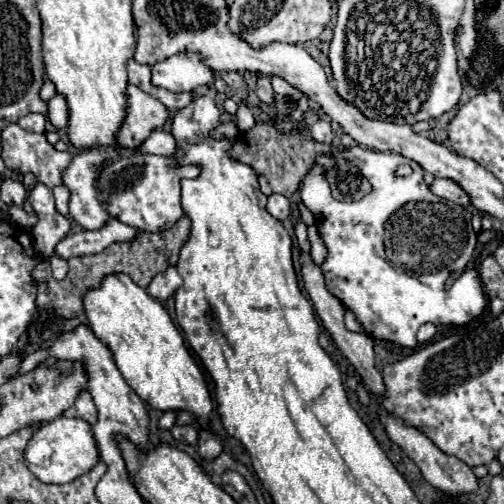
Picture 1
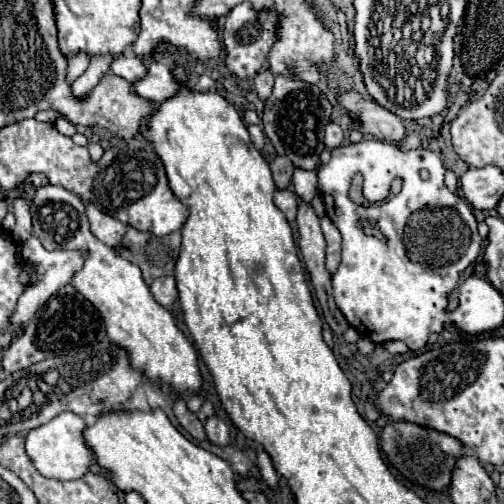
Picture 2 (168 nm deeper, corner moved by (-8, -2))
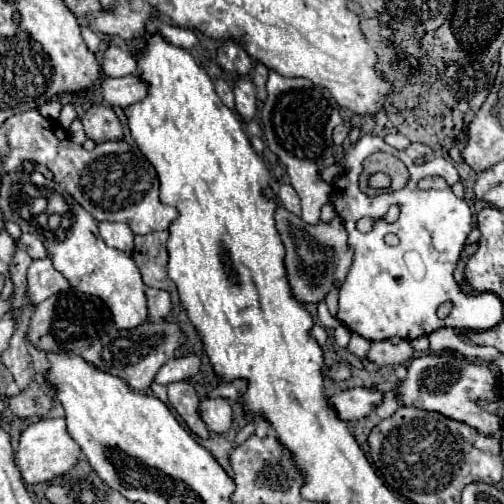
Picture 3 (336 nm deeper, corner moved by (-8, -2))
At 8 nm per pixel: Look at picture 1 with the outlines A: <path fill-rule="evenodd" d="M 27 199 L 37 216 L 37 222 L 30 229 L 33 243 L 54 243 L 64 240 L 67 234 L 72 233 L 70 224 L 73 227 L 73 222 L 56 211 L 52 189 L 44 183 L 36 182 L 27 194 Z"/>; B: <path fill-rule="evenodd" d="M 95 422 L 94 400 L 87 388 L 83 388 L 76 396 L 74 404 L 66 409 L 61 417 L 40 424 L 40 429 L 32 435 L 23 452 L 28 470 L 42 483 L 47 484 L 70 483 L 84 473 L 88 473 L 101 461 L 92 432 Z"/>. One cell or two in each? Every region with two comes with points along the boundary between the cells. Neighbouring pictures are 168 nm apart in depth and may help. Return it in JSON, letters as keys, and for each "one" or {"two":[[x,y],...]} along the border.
{"A":"one","B":{"two":[[62,414],[83,418],[91,426]]}}

